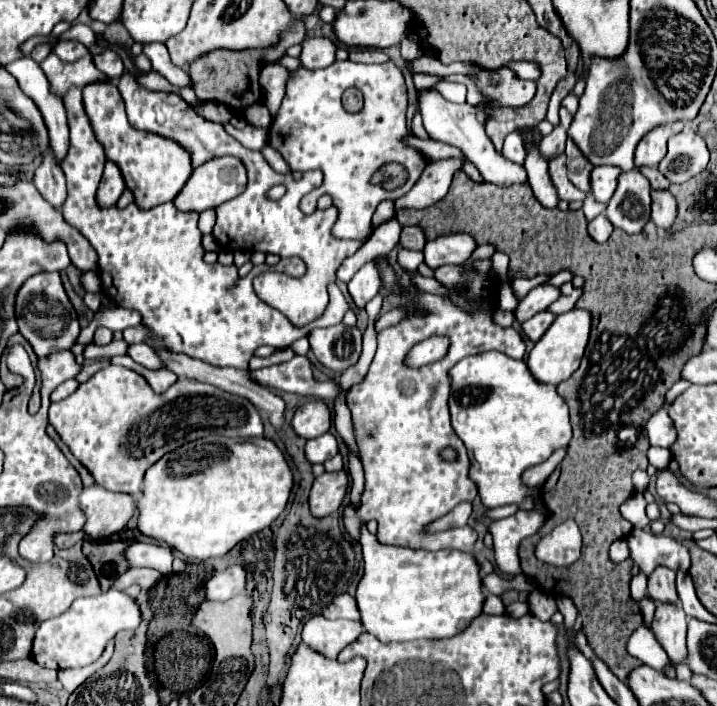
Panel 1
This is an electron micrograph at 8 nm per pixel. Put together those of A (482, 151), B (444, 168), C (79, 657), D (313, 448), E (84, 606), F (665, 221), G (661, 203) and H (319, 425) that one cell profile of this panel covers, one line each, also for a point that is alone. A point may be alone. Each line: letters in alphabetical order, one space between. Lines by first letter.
A
B
C E
D
F G
H

